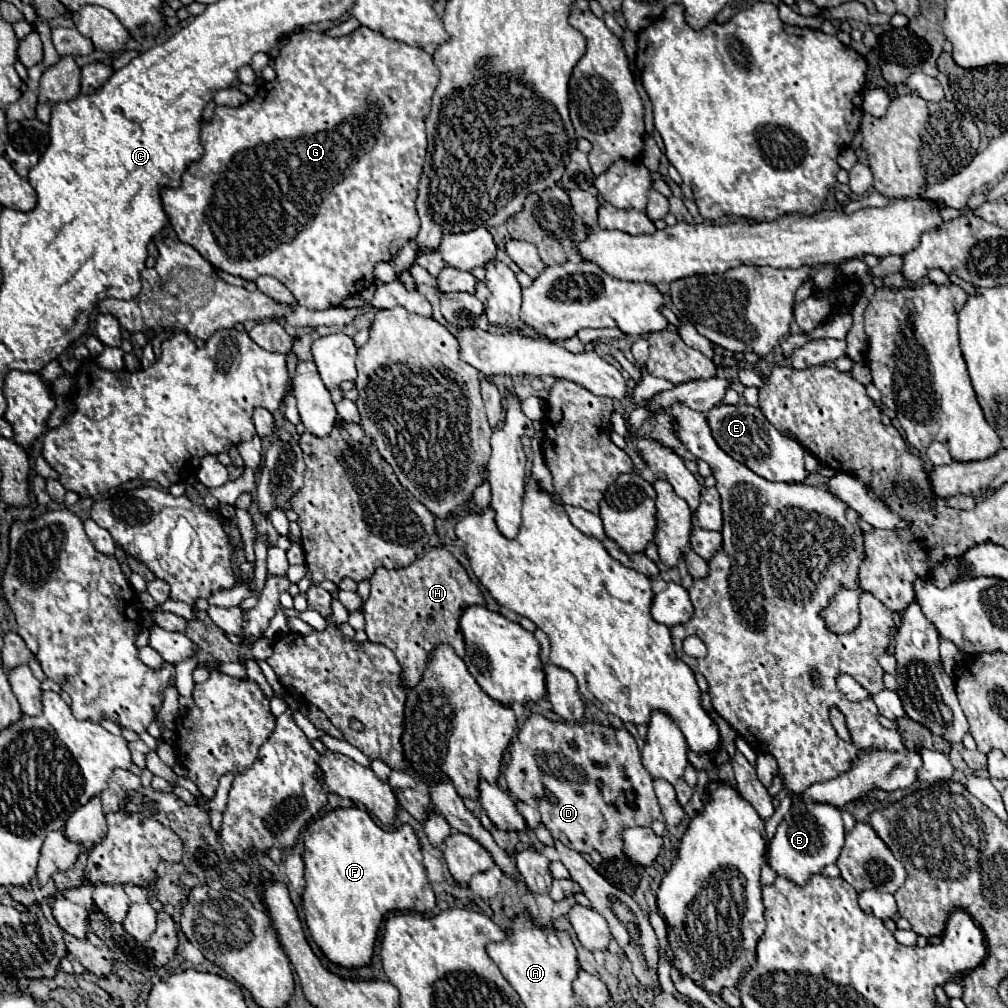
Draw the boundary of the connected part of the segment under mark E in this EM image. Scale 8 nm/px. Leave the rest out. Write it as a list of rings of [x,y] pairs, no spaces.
[[[746,403],[738,405],[716,405],[708,413],[708,423],[716,443],[736,461],[750,467],[756,475],[768,481],[784,481],[784,483],[802,483],[810,473],[804,467],[804,451],[798,441],[784,437],[780,431],[766,421],[760,409],[750,407]]]

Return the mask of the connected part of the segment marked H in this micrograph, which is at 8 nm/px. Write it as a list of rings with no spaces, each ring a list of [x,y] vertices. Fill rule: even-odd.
[[[432,547],[408,567],[376,569],[370,585],[370,597],[364,605],[364,631],[370,643],[382,643],[396,655],[402,667],[400,681],[404,689],[418,685],[428,659],[438,645],[452,645],[460,657],[466,655],[458,625],[462,609],[470,605],[486,605],[486,601],[478,585],[468,577],[466,569],[450,551]]]

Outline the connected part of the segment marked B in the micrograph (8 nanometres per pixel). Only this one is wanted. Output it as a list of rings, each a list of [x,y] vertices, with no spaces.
[[[798,803],[798,805],[792,805],[788,815],[780,821],[774,835],[774,843],[770,839],[768,865],[776,871],[778,877],[786,877],[788,881],[794,881],[794,885],[806,885],[806,881],[822,873],[826,865],[836,863],[838,853],[842,851],[842,845],[844,845],[844,827],[842,827],[842,813],[838,807],[828,803]]]

